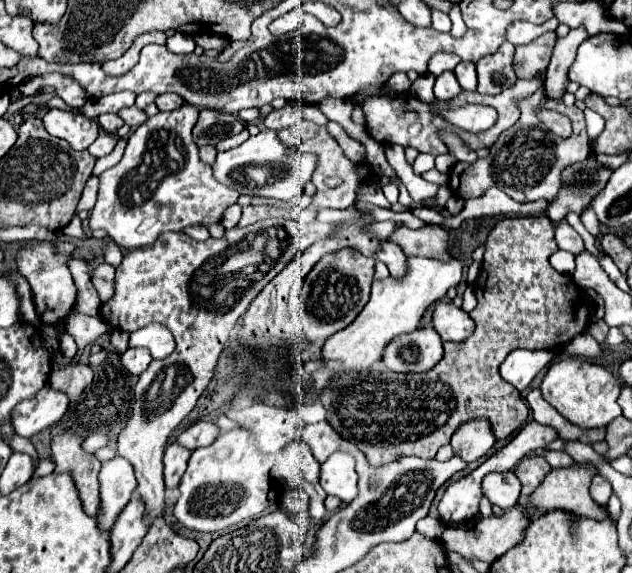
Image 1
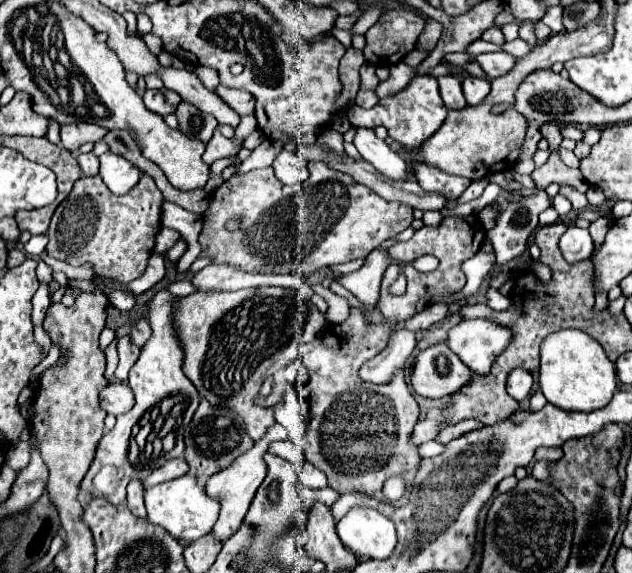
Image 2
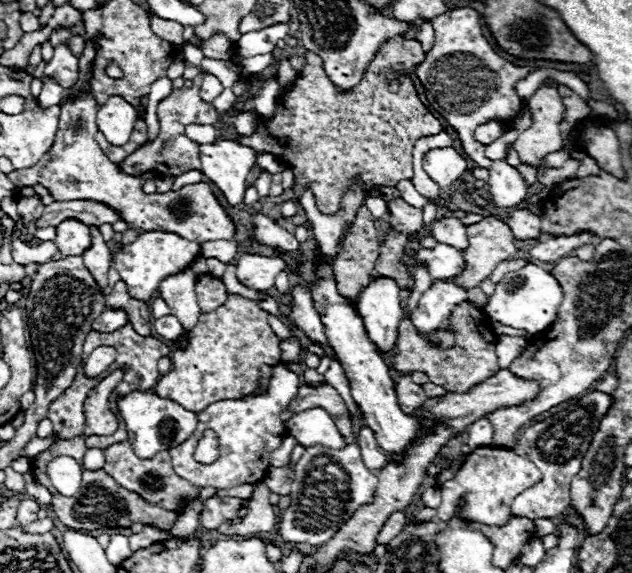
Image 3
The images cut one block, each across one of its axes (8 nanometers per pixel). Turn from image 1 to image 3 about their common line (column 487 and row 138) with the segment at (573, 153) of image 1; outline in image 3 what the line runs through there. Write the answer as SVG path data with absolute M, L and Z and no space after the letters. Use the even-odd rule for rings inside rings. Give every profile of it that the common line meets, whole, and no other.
M198 74L194 78L194 86L192 88L174 88L164 100L160 100L158 104L158 118L160 118L160 134L154 142L144 144L144 148L138 148L132 156L128 156L128 160L124 160L122 170L130 176L140 176L146 170L156 170L160 176L180 176L192 168L200 170L200 144L192 142L184 130L188 124L216 124L218 122L218 114L214 110L212 104L202 104L200 98L200 82L202 82L202 74Z

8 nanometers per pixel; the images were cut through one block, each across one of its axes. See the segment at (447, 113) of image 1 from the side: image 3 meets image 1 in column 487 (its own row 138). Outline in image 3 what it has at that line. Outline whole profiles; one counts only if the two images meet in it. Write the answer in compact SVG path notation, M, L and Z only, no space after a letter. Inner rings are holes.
M112 96L96 112L96 126L110 144L122 146L130 140L138 118L140 116L132 104L128 104L122 96Z

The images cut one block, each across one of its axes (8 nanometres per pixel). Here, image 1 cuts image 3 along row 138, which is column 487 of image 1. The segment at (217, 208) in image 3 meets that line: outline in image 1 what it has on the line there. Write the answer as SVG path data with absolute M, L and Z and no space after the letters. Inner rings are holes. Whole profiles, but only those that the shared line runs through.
M504 42L498 52L484 56L478 60L478 92L480 94L500 94L502 90L514 86L516 74L512 70L512 56L514 46L510 42Z

